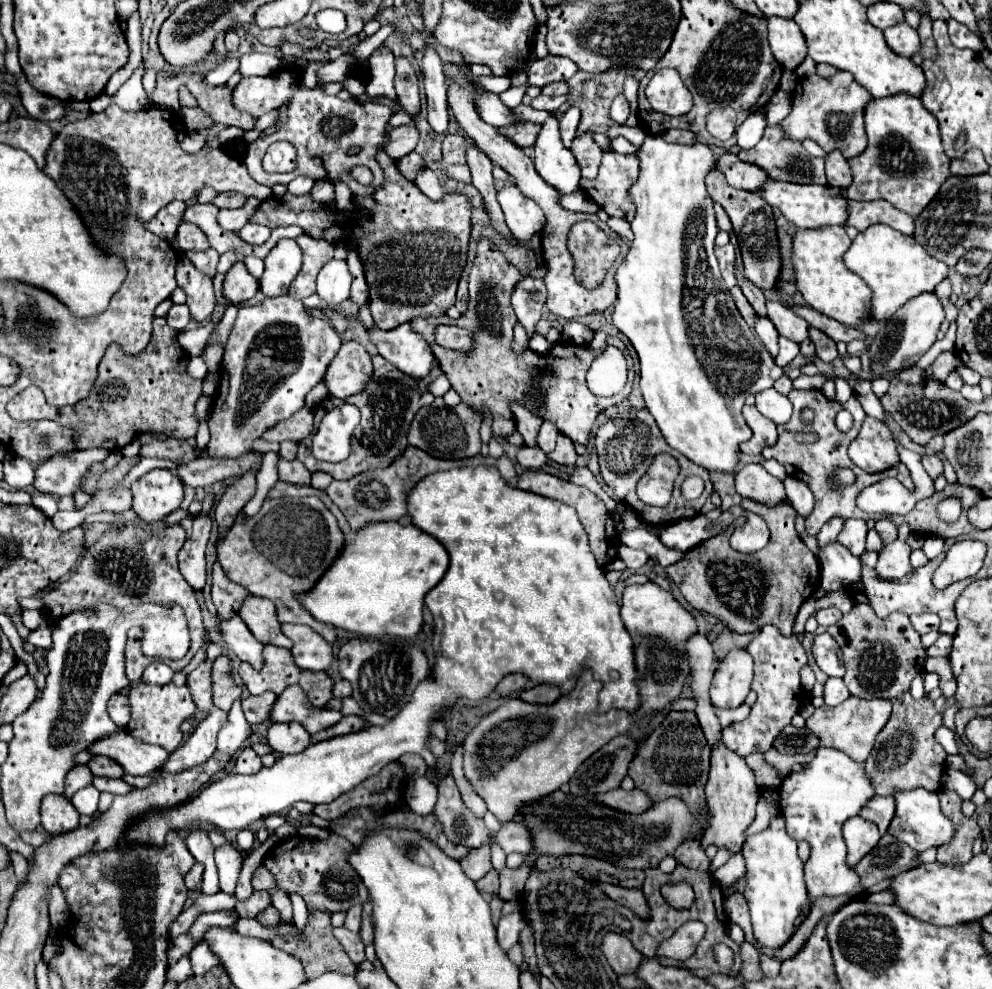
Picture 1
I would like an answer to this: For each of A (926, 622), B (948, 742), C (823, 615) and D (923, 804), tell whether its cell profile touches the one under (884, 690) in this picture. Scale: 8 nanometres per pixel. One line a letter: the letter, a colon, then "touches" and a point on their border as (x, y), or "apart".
A: touches (913, 627)
B: apart
C: touches (836, 621)
D: apart

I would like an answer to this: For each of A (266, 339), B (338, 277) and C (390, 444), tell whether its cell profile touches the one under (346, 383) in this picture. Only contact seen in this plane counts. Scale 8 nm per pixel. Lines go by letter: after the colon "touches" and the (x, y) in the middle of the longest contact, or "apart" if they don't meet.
A: touches (331, 361)
B: apart
C: touches (366, 383)

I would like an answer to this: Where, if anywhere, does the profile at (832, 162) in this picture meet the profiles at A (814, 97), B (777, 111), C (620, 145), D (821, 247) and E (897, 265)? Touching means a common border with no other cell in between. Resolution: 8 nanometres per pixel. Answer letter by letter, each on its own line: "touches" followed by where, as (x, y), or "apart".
A: touches (839, 151)
B: apart
C: apart
D: apart
E: apart

